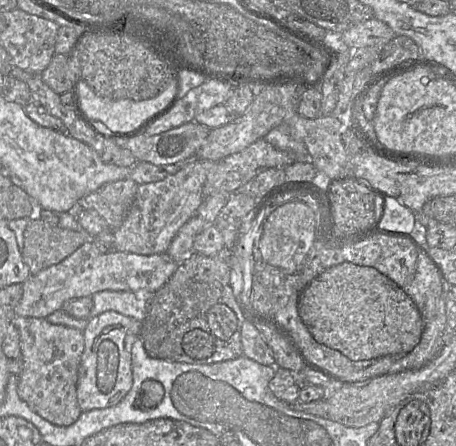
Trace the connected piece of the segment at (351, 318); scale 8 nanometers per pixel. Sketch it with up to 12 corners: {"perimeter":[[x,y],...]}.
{"perimeter":[[374,267],[301,292],[311,336],[353,361],[409,353],[424,320]]}

